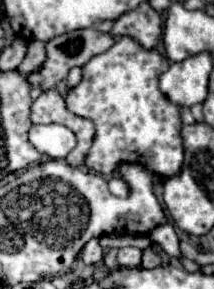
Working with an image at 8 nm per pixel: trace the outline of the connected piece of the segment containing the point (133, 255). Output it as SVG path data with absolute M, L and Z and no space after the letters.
M137 247L119 249L117 263L119 263L121 269L125 269L125 267L137 267L141 263L141 249L137 249Z

